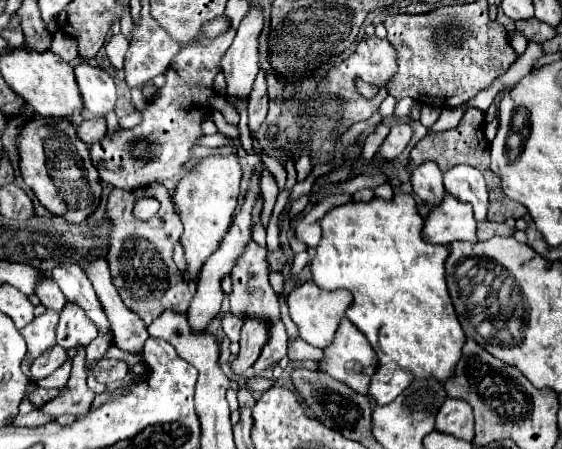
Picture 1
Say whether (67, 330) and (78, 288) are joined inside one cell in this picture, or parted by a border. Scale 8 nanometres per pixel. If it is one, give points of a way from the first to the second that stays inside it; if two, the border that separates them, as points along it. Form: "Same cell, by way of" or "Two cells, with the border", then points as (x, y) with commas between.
Two cells, with the border (69, 302), (73, 302), (77, 307), (80, 307), (81, 311), (84, 311), (85, 315), (96, 324), (99, 331)

